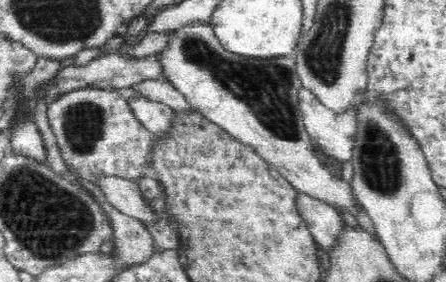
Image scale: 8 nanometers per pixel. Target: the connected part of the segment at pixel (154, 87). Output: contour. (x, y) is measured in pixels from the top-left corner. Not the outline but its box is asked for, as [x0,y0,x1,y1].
[132,78,196,112]

